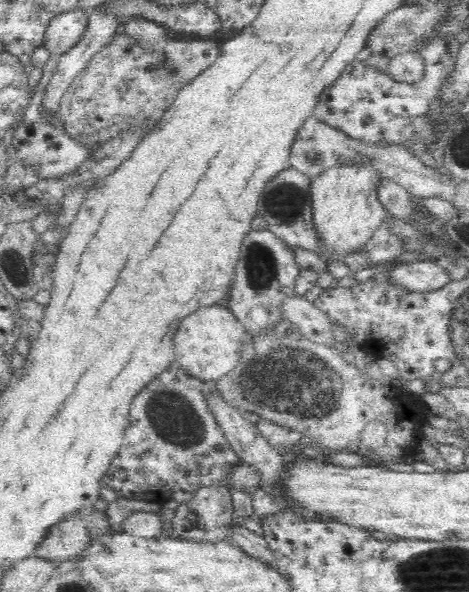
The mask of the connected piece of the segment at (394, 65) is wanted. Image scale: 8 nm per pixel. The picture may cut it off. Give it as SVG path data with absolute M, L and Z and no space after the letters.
M412 51L396 54L382 63L389 76L400 83L418 84L423 80L425 65L422 57Z

